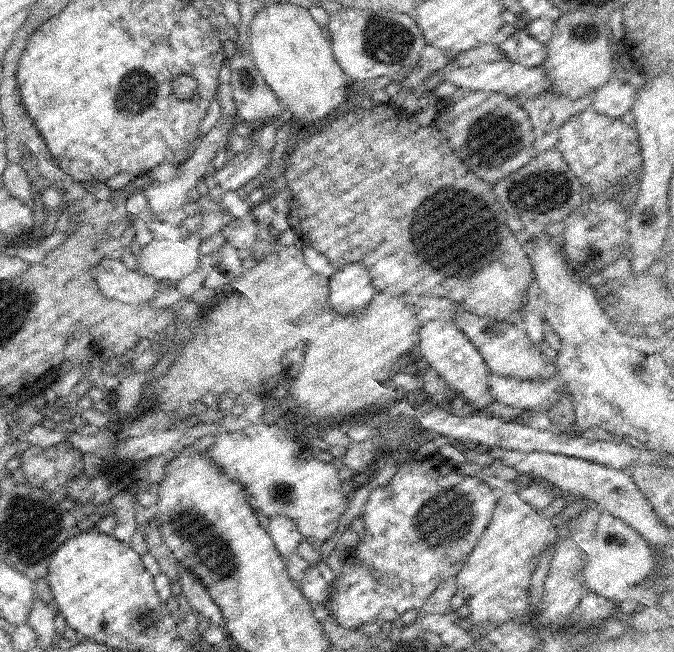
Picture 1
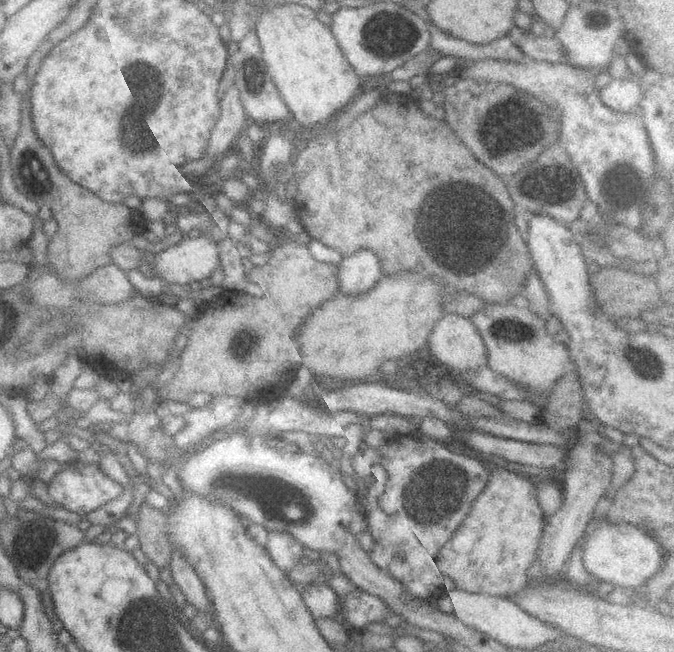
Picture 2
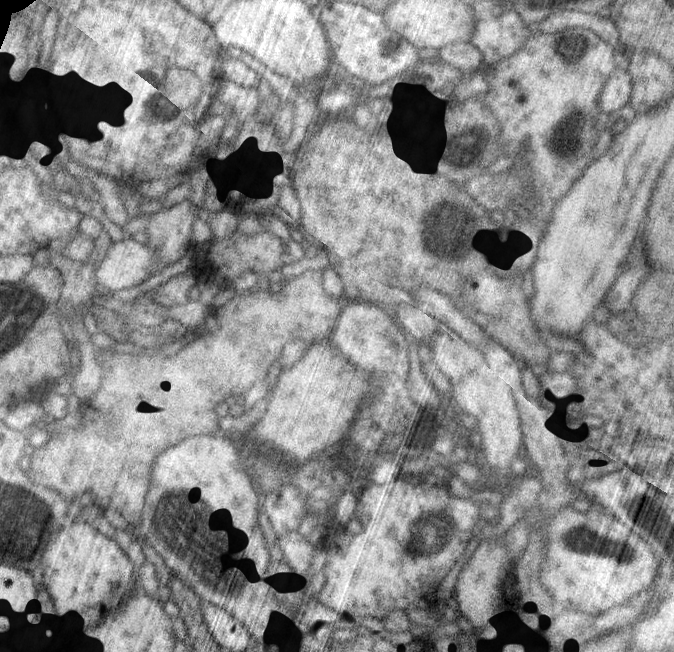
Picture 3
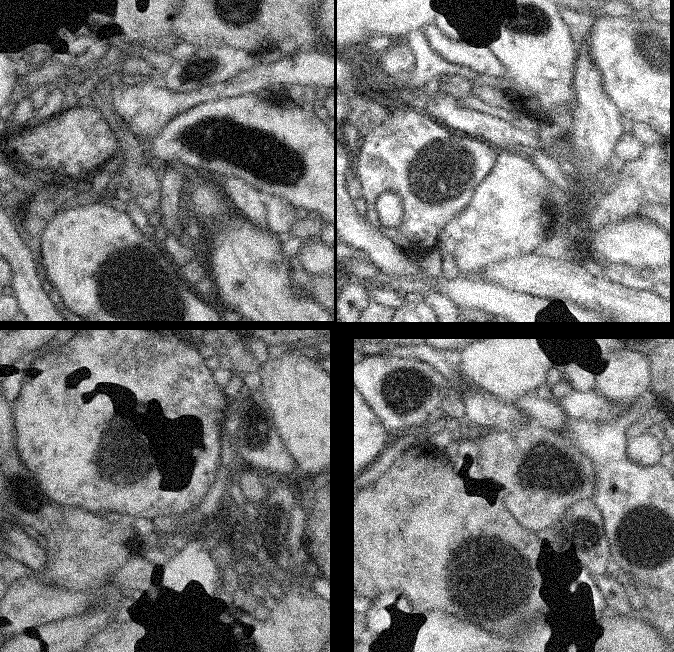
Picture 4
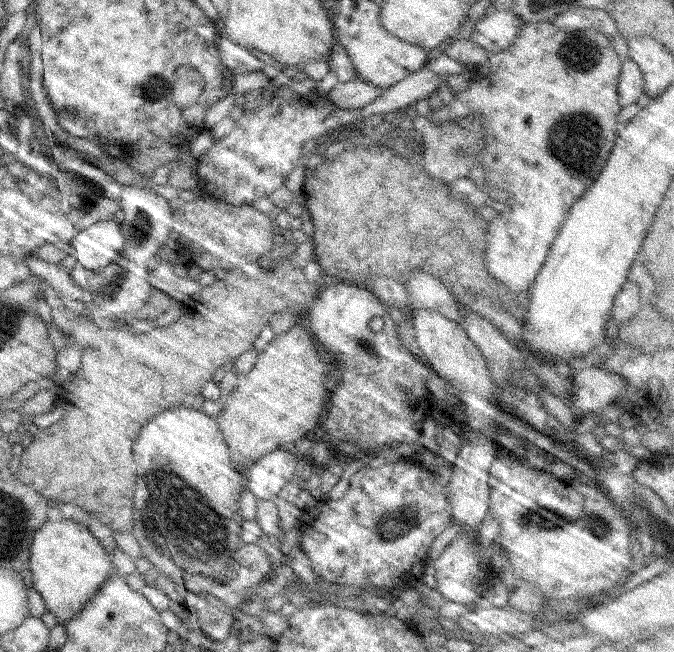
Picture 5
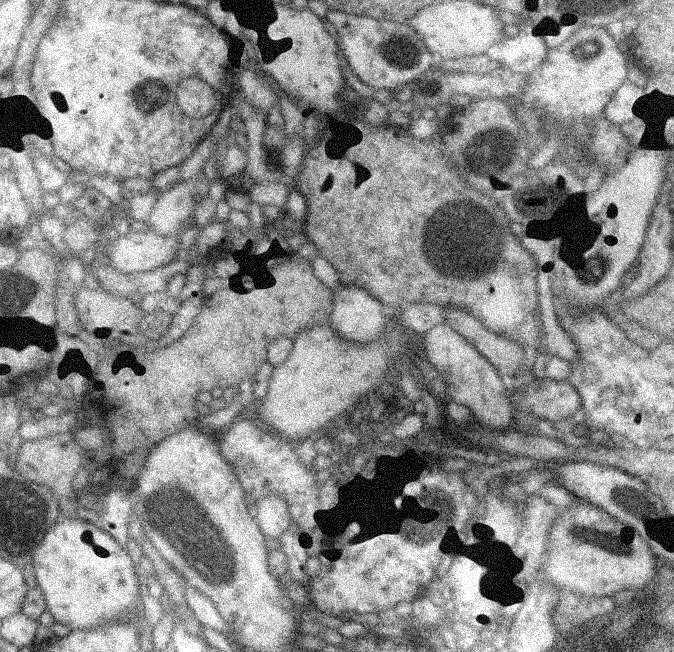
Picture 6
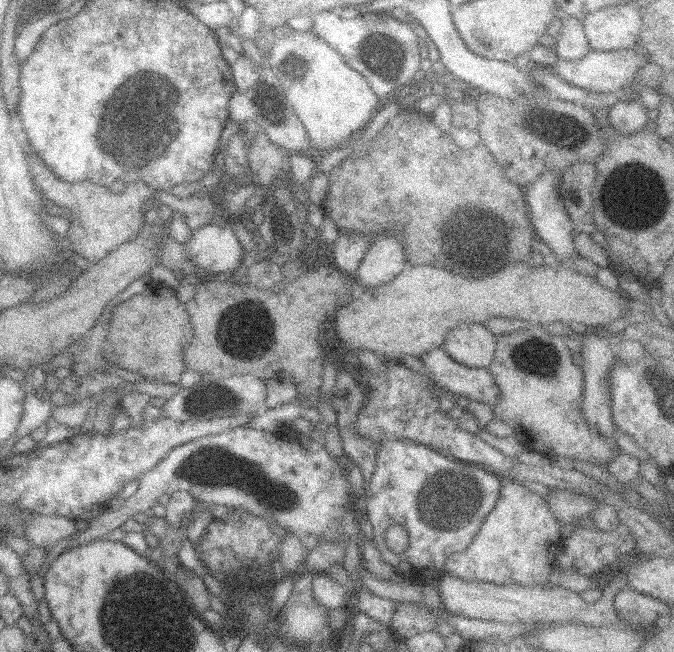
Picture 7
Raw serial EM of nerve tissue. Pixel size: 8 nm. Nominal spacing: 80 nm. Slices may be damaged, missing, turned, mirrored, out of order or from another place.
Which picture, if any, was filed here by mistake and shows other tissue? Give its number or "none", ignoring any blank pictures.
none

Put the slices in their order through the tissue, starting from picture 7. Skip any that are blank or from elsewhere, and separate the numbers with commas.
7, 4, 2, 1, 6, 3, 5

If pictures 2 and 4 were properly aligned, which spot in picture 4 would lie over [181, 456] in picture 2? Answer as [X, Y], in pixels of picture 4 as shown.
[170, 112]

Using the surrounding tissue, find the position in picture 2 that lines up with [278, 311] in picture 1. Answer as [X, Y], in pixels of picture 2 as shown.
[281, 305]

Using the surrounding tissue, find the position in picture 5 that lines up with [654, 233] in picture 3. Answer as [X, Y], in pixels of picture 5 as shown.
[663, 232]

